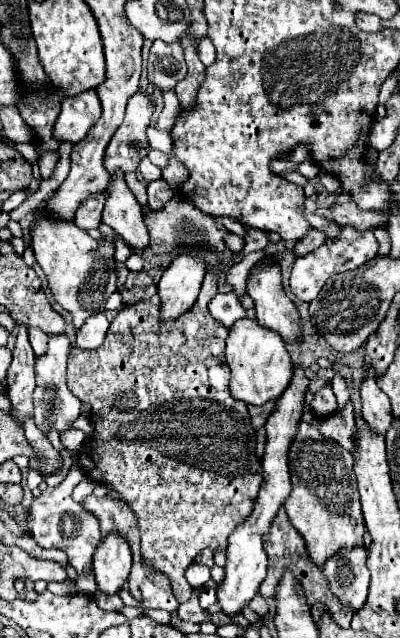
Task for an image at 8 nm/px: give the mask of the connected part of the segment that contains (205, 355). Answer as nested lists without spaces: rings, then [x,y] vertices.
[[[216,264],[214,272],[206,274],[200,296],[196,300],[196,306],[192,306],[192,310],[188,310],[188,314],[182,314],[180,318],[176,318],[174,322],[160,322],[158,318],[158,308],[160,308],[160,296],[152,296],[144,302],[138,302],[136,306],[124,306],[116,318],[112,320],[106,340],[98,350],[76,350],[72,348],[70,352],[70,360],[68,360],[68,382],[72,386],[72,394],[76,394],[76,398],[80,398],[82,402],[88,402],[92,406],[90,410],[90,420],[96,428],[96,434],[80,448],[78,452],[78,460],[80,466],[84,470],[84,474],[88,478],[92,478],[94,482],[106,484],[112,492],[120,494],[128,506],[136,512],[138,522],[140,522],[140,554],[142,560],[154,568],[156,572],[168,576],[170,586],[172,586],[172,594],[176,596],[176,600],[188,602],[192,596],[192,586],[186,582],[186,568],[194,562],[196,554],[200,554],[204,548],[210,550],[226,550],[226,542],[228,536],[232,532],[234,526],[238,526],[240,522],[246,520],[246,516],[250,516],[256,494],[260,490],[260,474],[262,474],[262,466],[260,466],[260,458],[256,456],[254,448],[256,448],[256,432],[252,428],[250,416],[248,416],[248,408],[244,402],[236,400],[230,396],[228,390],[228,364],[224,358],[224,340],[228,334],[228,328],[222,326],[220,322],[216,322],[210,314],[208,314],[208,304],[210,300],[216,296],[218,292],[218,272],[224,268],[224,264]]]

